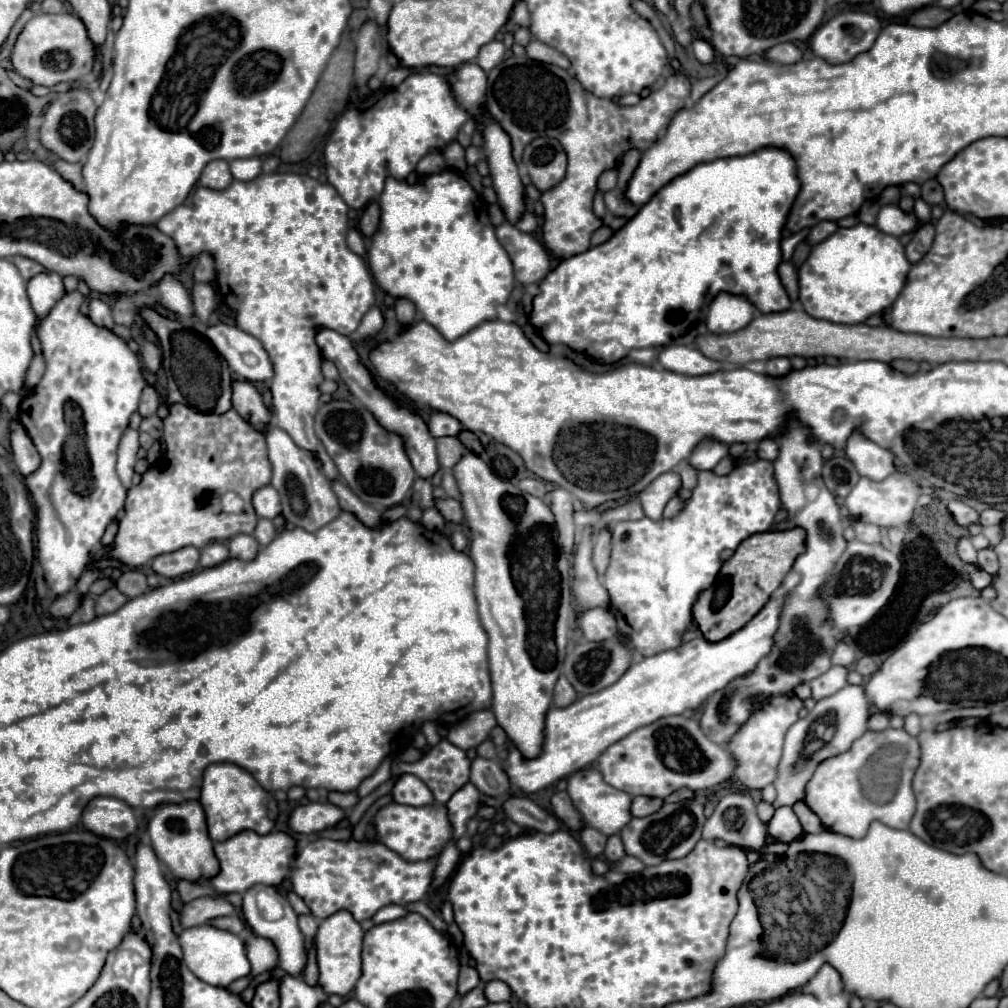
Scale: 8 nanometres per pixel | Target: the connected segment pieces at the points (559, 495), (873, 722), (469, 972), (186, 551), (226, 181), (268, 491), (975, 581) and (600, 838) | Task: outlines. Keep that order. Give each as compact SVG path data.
M557 488L549 494L545 494L543 500L555 514L555 522L557 522L557 530L559 530L559 544L563 546L563 550L573 552L573 548L575 548L575 542L573 542L573 536L575 536L573 496L567 490Z
M875 712L869 718L869 730L885 730L885 728L889 728L889 716L883 712Z
M463 966L461 972L459 972L459 986L457 986L457 992L459 996L465 996L469 990L473 990L475 986L479 986L479 974L475 968L471 966Z
M185 546L181 550L153 558L151 568L153 568L153 572L157 572L165 578L179 578L183 574L193 572L197 568L197 564L199 564L199 550L193 546Z
M213 160L209 162L199 178L199 184L205 188L213 188L213 190L223 190L231 184L233 176L229 172L229 164L227 160Z
M267 484L267 486L261 486L255 494L253 494L253 508L257 512L259 518L275 518L279 512L281 512L281 498L279 498L279 492Z
M969 566L969 576L971 576L973 588L977 588L977 590L987 588L987 586L991 584L991 580L993 580L993 576L989 576L987 572L983 572L983 570L979 570L979 568L973 568L973 566Z
M583 826L581 828L581 842L583 842L585 850L589 852L589 856L599 856L599 854L603 854L607 836L591 826Z

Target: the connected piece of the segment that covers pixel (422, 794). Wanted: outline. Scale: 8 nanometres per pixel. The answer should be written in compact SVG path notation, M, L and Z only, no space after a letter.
M401 774L391 788L391 796L393 796L393 802L405 804L405 806L431 806L431 804L435 804L431 790L413 774Z

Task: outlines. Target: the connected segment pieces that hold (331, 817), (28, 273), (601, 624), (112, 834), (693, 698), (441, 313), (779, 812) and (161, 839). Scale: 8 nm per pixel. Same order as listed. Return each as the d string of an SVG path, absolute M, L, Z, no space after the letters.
M309 802L303 806L297 806L289 814L289 828L299 834L311 834L325 830L329 826L335 826L341 818L345 818L345 812L333 804L319 804L319 802Z
M13 256L11 262L19 268L19 272L21 272L21 276L23 276L25 280L31 280L35 274L41 274L41 272L49 274L47 268L39 266L39 262L35 262L35 260L31 260L31 258L25 258L25 256Z
M601 606L583 610L579 616L579 628L581 628L583 638L593 640L593 642L607 640L617 634L615 616L611 614L611 610L601 608Z
M99 796L93 798L85 810L83 810L83 826L93 832L99 834L103 838L113 838L113 840L123 840L123 836L133 836L137 832L137 818L133 814L133 808L127 806L127 802L119 800L119 798L111 798L111 796Z
M783 596L771 598L771 602L765 604L749 624L721 642L707 642L699 636L675 650L641 658L615 684L595 694L579 696L567 708L549 708L545 714L545 740L539 756L525 758L513 744L507 750L503 770L509 776L511 786L519 788L523 794L533 794L561 778L567 778L575 770L593 764L607 746L625 738L633 730L663 716L683 714L685 710L701 706L713 692L725 688L733 678L753 670L755 664L769 654L781 604Z
M445 170L427 176L425 182L417 182L413 186L387 178L379 204L381 224L371 238L369 269L375 280L379 276L379 286L385 292L393 298L409 298L417 306L419 316L427 324L435 326L447 340L467 334L483 320L515 321L517 305L508 300L515 284L511 260L495 238L485 204L463 176L453 170Z
M789 806L777 808L771 822L767 824L767 828L769 828L771 838L775 838L777 842L787 842L787 844L803 834L803 828L801 828L799 820Z
M197 800L171 802L171 804L157 806L149 820L149 836L151 836L151 846L157 858L173 872L175 878L201 882L219 872L219 864L213 854L213 842L207 836L205 814Z

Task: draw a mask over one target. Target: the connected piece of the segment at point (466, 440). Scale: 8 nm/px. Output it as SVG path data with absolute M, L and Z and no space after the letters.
M467 430L461 432L461 434L459 434L459 440L461 440L463 446L465 446L467 450L471 450L473 454L479 454L479 456L483 454L483 446L481 446L481 442L477 440L477 436L475 436L473 432L467 432Z

